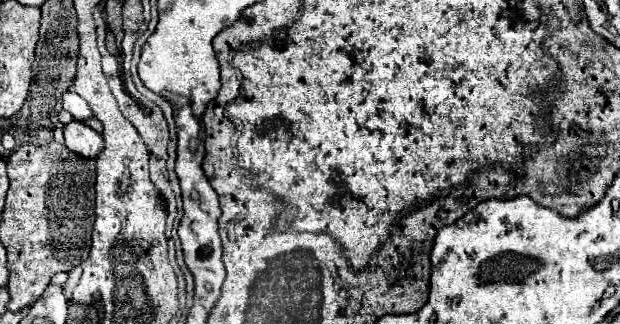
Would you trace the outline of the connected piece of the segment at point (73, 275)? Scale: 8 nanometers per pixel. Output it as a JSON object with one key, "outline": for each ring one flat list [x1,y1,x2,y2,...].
{"outline":[[80,265,75,266,73,269,69,271,68,274,68,281,67,283,63,286,63,290,65,292,65,295,70,299,72,291,74,287,78,284,79,279,82,275,82,268]]}

